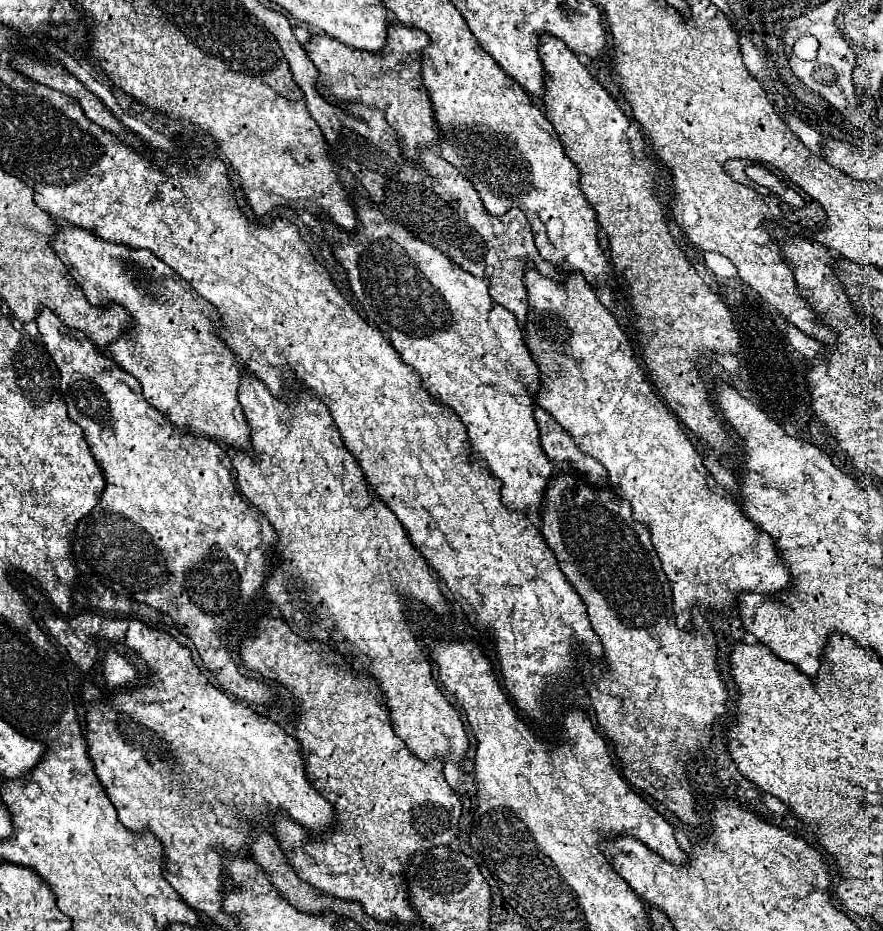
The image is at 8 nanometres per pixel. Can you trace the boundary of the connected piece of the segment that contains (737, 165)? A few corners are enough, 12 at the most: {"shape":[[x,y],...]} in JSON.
{"shape":[[727,160],[725,170],[741,184],[753,184],[745,174],[749,160]]}

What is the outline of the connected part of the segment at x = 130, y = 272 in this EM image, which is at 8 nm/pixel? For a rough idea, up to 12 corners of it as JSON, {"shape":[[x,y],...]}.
{"shape":[[61,228],[109,352],[179,430],[257,458],[215,306],[149,250]]}

